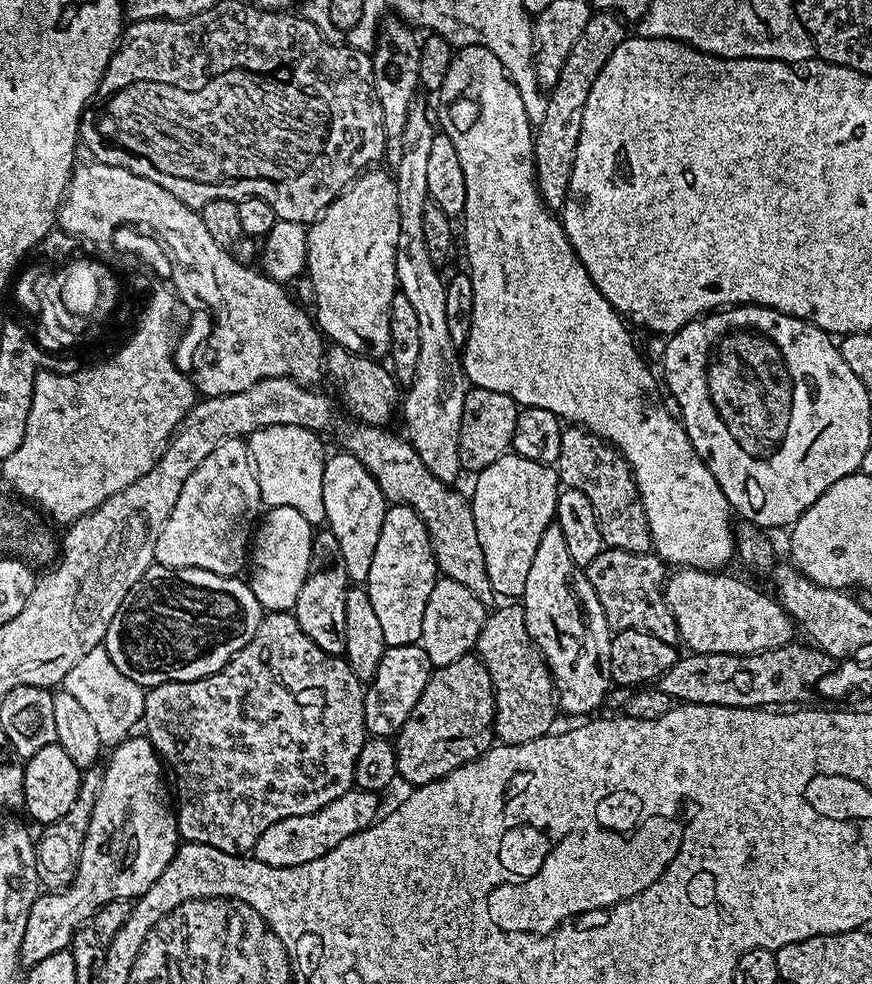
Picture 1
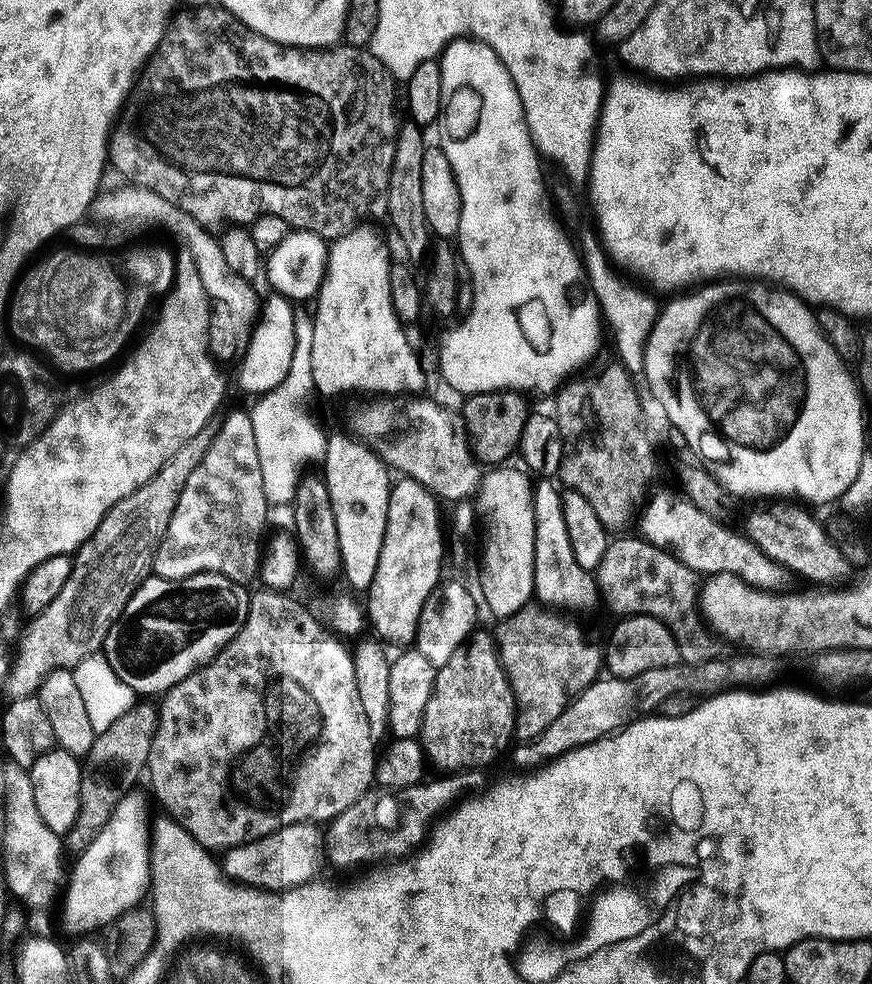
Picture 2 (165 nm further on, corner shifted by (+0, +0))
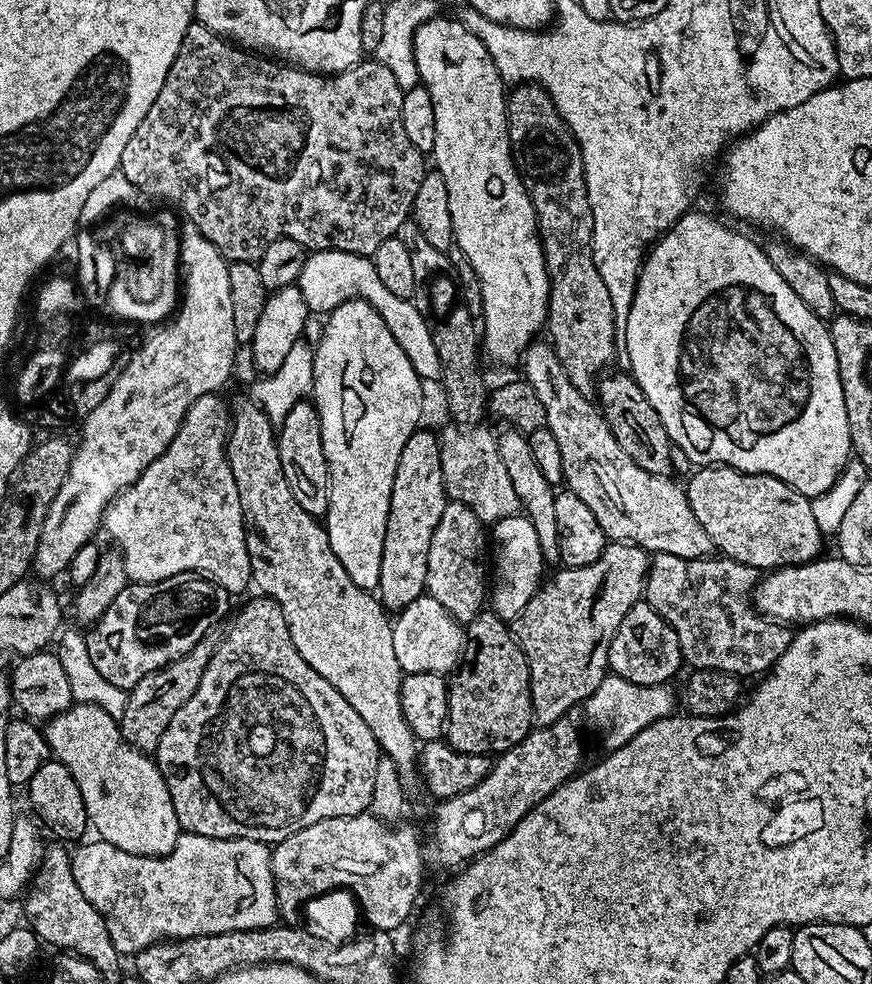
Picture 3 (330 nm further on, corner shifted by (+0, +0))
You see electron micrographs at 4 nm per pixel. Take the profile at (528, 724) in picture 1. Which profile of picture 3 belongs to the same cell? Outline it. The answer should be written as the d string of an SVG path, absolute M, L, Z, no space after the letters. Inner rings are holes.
M609 542L598 562L577 568L561 567L541 583L540 589L526 602L514 621L514 635L528 663L528 681L532 695L532 719L537 725L553 724L565 719L572 707L583 705L598 690L604 677L609 675L608 655L610 642L622 626L622 618L635 604L641 603L644 584L648 580L649 553L636 544Z

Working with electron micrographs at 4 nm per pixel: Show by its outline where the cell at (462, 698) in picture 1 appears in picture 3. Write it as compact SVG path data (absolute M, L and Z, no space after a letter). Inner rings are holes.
M491 610L477 612L466 624L466 647L458 667L448 680L448 745L462 754L488 756L499 754L518 746L534 727L532 695L528 681L528 663L516 641L513 629Z

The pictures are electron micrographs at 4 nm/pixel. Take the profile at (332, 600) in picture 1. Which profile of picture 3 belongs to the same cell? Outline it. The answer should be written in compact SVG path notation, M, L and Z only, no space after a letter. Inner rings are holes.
M311 399L299 400L290 406L286 418L279 421L278 458L282 458L282 474L290 486L290 494L294 494L298 506L306 510L306 514L317 518L328 515L328 463L322 450L322 422L318 418L318 410Z

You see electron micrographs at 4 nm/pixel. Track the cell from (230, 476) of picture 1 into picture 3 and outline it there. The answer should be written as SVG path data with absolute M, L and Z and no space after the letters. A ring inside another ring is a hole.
M219 395L198 398L184 416L180 429L167 450L146 466L137 480L108 503L102 517L102 532L117 544L118 555L124 562L129 581L138 584L156 584L185 574L199 574L213 580L229 594L244 592L252 584L250 554L244 537L244 515L230 474L226 455L226 404Z

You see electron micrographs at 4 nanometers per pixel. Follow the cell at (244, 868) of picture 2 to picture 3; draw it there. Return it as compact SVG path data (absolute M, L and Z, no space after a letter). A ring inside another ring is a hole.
M181 831L170 854L139 856L118 850L118 846L99 838L93 841L93 844L81 843L81 848L71 853L74 882L78 882L78 890L82 890L86 902L90 902L104 920L110 942L121 957L135 957L136 953L157 942L270 928L277 923L278 905L269 845L257 840L219 840Z

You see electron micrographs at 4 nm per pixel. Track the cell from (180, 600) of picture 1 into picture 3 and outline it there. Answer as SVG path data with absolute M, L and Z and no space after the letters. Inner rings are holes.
M173 578L159 580L156 584L129 583L122 594L110 602L106 614L87 629L90 662L94 662L98 674L102 674L106 682L114 682L114 686L130 690L139 680L146 678L146 674L182 658L199 640L205 639L208 631L227 614L228 600L228 591L207 578Z

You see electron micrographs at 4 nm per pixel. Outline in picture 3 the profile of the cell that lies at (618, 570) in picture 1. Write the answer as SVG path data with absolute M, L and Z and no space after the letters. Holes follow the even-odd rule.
M655 553L648 566L643 599L678 634L678 646L689 669L709 668L730 672L737 678L767 673L786 654L794 635L791 627L760 615L754 603L758 583L757 569L727 558L687 560L675 554Z

